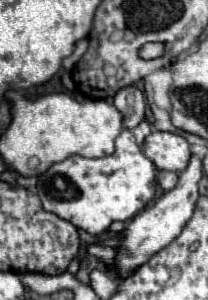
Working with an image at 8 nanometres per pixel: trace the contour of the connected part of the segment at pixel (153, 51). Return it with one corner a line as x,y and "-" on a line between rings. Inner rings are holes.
147,43
145,47
141,47
139,55
141,55
141,59
145,59
145,61
159,59
161,55
165,55
165,45
163,45
163,43

